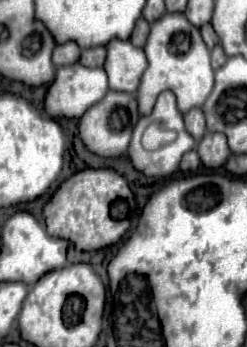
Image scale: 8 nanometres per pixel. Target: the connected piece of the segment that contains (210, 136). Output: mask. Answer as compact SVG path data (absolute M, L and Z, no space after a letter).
M206 133L202 137L202 141L198 143L198 155L204 167L216 169L222 167L226 163L226 159L230 157L230 149L226 143L226 135L222 133Z

